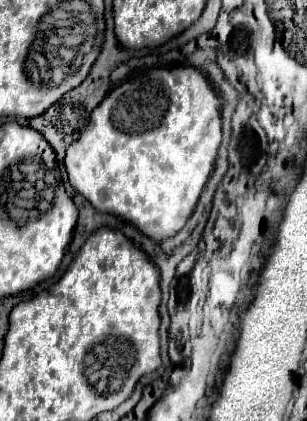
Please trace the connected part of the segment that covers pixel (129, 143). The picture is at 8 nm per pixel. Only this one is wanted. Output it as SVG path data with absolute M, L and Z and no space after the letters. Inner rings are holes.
M195 67L151 69L127 77L93 109L85 135L69 145L65 167L73 189L87 197L97 211L133 223L155 241L177 235L193 213L213 171L213 159L221 143L221 105L223 101L213 91L209 79Z

